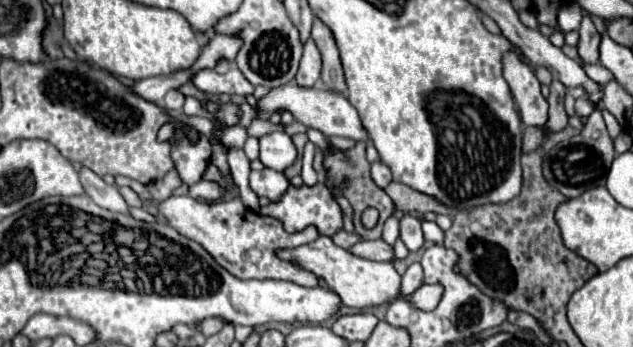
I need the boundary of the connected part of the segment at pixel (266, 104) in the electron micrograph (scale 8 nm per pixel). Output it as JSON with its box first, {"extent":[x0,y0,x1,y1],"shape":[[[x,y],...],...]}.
{"extent":[256,83,368,141],"shape":[[[290,83],[276,87],[276,89],[270,89],[262,99],[258,99],[256,113],[258,113],[258,119],[270,119],[270,115],[276,111],[280,111],[280,113],[290,111],[296,121],[304,123],[306,127],[318,129],[326,137],[340,135],[340,137],[350,137],[354,141],[360,141],[360,139],[366,141],[368,139],[368,133],[364,131],[356,109],[350,105],[350,101],[342,93],[332,93],[332,89],[324,89],[324,87],[304,89],[300,85],[290,85]]]}

